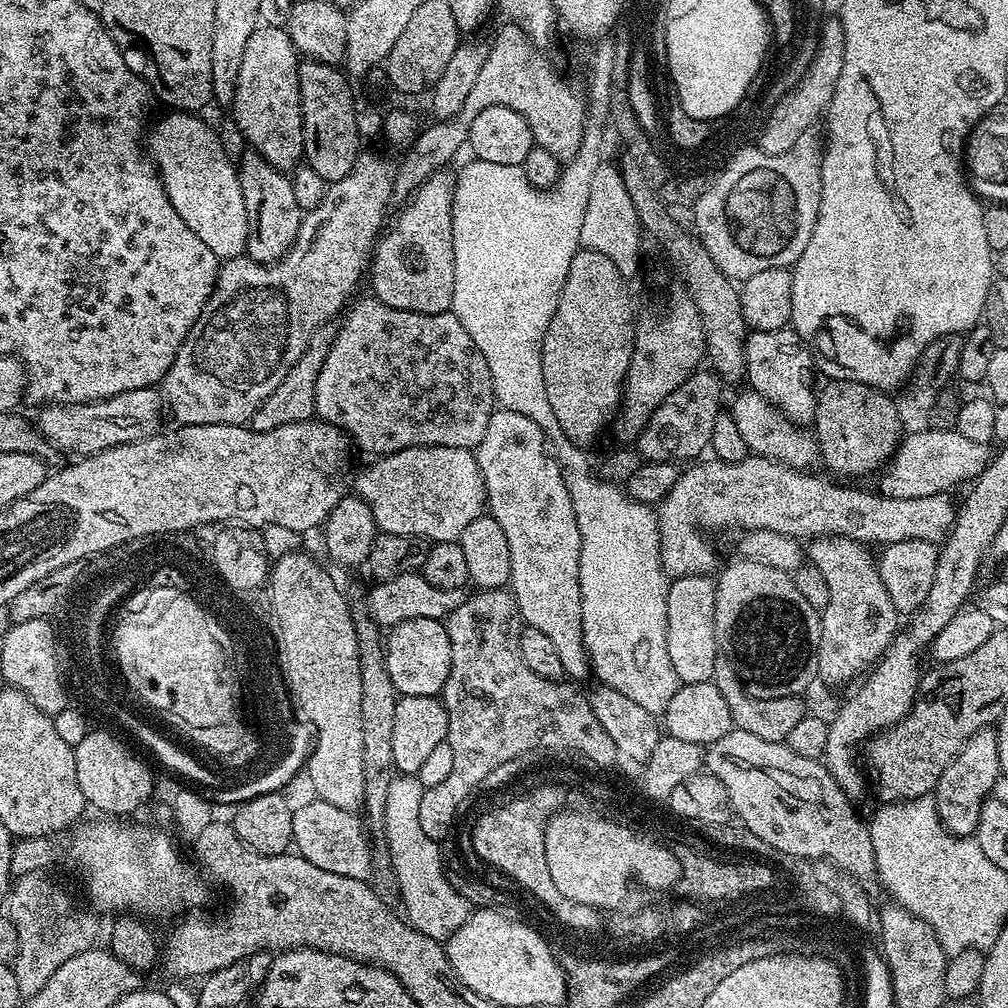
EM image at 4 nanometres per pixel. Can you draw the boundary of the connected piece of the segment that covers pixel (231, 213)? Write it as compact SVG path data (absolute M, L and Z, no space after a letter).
M172 110L146 136L146 148L154 161L166 194L178 210L178 218L214 250L221 261L245 255L248 240L246 205L234 160L228 157L216 132L199 115Z

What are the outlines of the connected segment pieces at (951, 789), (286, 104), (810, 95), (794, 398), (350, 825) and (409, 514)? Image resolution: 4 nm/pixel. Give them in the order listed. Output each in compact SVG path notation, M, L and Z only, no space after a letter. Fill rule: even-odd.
M991 727L978 730L962 746L962 750L952 759L950 766L942 770L942 778L936 783L936 813L942 826L952 836L975 837L978 814L982 806L993 795L992 787L1001 783L1000 763L998 762L998 738Z
M258 26L246 42L246 51L242 53L242 67L238 69L236 97L230 105L236 111L236 124L240 132L249 140L248 144L260 152L262 158L281 170L292 170L304 160L304 123L300 113L300 83L298 74L302 60L296 51L294 42L282 28Z
M825 19L820 25L820 45L813 61L809 63L804 76L795 86L789 88L780 99L772 105L767 113L770 118L768 130L763 131L758 146L766 154L786 154L798 142L798 137L809 131L816 119L828 112L828 103L834 98L834 90L838 86L838 77L842 74L842 62L846 62L846 34L842 30L839 19Z
M789 326L769 332L749 331L744 342L745 372L747 387L759 396L764 396L794 424L808 426L816 415L818 395L818 369L812 358L812 351L804 345L804 340L796 329Z
M317 800L301 810L292 812L291 834L297 853L320 870L341 874L342 877L367 881L371 879L371 843L366 840L365 827L355 813Z
M418 446L417 448L403 448L397 452L391 452L389 456L381 456L371 461L356 476L355 495L360 496L370 506L370 510L374 514L374 522L377 529L381 532L389 532L390 534L410 534L411 536L423 536L429 542L437 540L455 540L459 541L462 530L466 530L466 526L470 526L470 522L474 522L474 518L485 515L486 497L484 494L484 479L480 473L480 467L476 461L475 455L469 449L455 448L454 446Z

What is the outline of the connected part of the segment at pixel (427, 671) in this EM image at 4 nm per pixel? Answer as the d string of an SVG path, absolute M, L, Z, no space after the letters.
M410 618L406 622L398 622L387 633L384 661L386 670L390 674L390 682L394 682L400 696L439 697L444 691L444 683L450 674L450 638L445 621L434 618Z

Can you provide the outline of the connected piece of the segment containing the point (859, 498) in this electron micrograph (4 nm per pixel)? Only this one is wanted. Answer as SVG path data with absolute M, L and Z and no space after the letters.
M748 454L745 457L745 460L704 458L688 466L693 468L685 467L678 482L674 482L674 486L660 501L655 509L656 518L660 522L660 561L669 577L702 576L711 573L712 567L717 567L716 552L711 542L704 537L704 528L740 528L741 533L778 530L778 534L797 538L845 536L865 546L887 546L903 540L943 541L956 518L954 500L952 504L951 495L948 494L926 498L890 498L880 495L876 490L863 492L860 488L847 488L844 485L847 483L832 478L823 480L820 476L808 476L812 474L791 468L788 464L779 464L765 456Z

